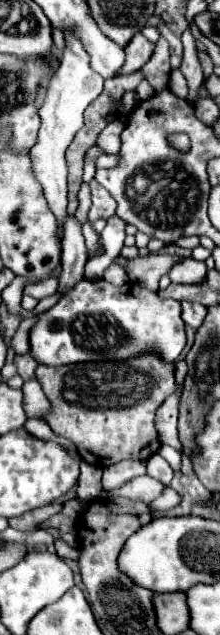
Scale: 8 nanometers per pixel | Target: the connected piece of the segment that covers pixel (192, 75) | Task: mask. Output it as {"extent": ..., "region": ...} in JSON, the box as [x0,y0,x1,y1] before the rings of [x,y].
{"extent":[181,24,203,89],"region":[[[191,24],[188,25],[183,33],[183,37],[181,37],[183,47],[185,47],[185,55],[183,55],[183,63],[181,63],[181,73],[185,75],[189,89],[199,89],[203,85],[203,71],[201,71],[201,65],[199,65],[199,59],[197,59],[195,39],[193,39],[190,28]]]}

